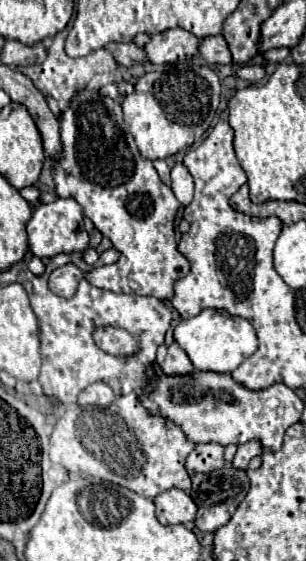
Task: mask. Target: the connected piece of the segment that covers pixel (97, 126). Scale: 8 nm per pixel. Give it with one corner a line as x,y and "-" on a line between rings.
78,91
60,117
60,135
64,143
64,157
56,163
54,171
58,195
76,199
82,205
84,215
94,223
94,227
120,251
120,259
114,265
92,269
86,279
92,285
114,293
150,295
162,301
170,301
174,297
174,283
190,273
190,263
176,249
174,239
174,219
180,203
174,191
160,181
152,161
140,157
134,137
130,135
122,119
120,103
110,97
98,95
98,91

